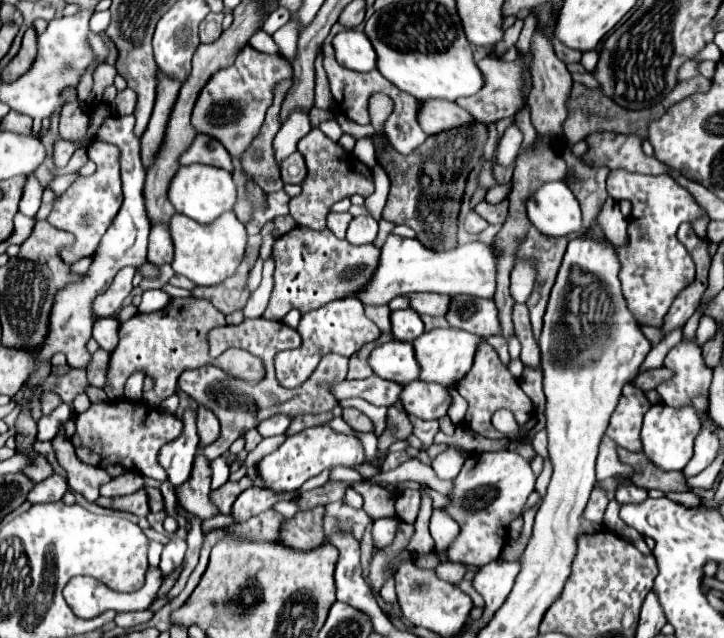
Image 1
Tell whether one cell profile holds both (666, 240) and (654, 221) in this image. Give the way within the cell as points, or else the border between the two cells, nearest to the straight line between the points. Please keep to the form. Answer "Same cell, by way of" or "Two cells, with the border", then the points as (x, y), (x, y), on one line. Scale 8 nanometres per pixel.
Same cell, by way of (653, 235)

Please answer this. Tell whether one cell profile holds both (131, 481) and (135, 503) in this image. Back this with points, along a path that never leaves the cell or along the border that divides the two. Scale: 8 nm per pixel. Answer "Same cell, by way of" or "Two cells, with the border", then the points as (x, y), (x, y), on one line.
Two cells, with the border (101, 497), (115, 498), (127, 496), (130, 494), (138, 493), (138, 490), (144, 488)

